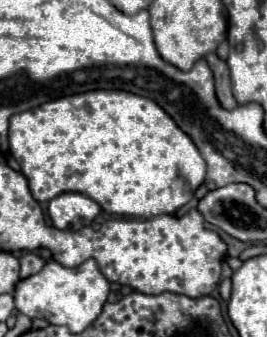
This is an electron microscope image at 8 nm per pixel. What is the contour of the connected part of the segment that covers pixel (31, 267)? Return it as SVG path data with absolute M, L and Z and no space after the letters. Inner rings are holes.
M25 253L21 257L21 277L29 277L31 273L37 273L39 269L43 269L45 259L35 255L35 253Z

